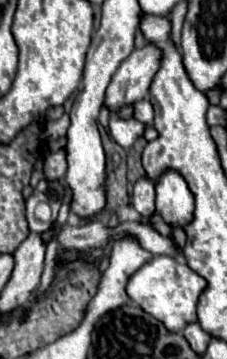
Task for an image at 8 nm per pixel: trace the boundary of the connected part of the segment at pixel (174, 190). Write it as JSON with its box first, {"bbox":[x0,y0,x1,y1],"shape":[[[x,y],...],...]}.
{"bbox":[154,170,194,228],"shape":[[[164,170],[154,182],[156,188],[156,212],[172,228],[184,228],[192,222],[194,198],[192,190],[176,170]]]}

